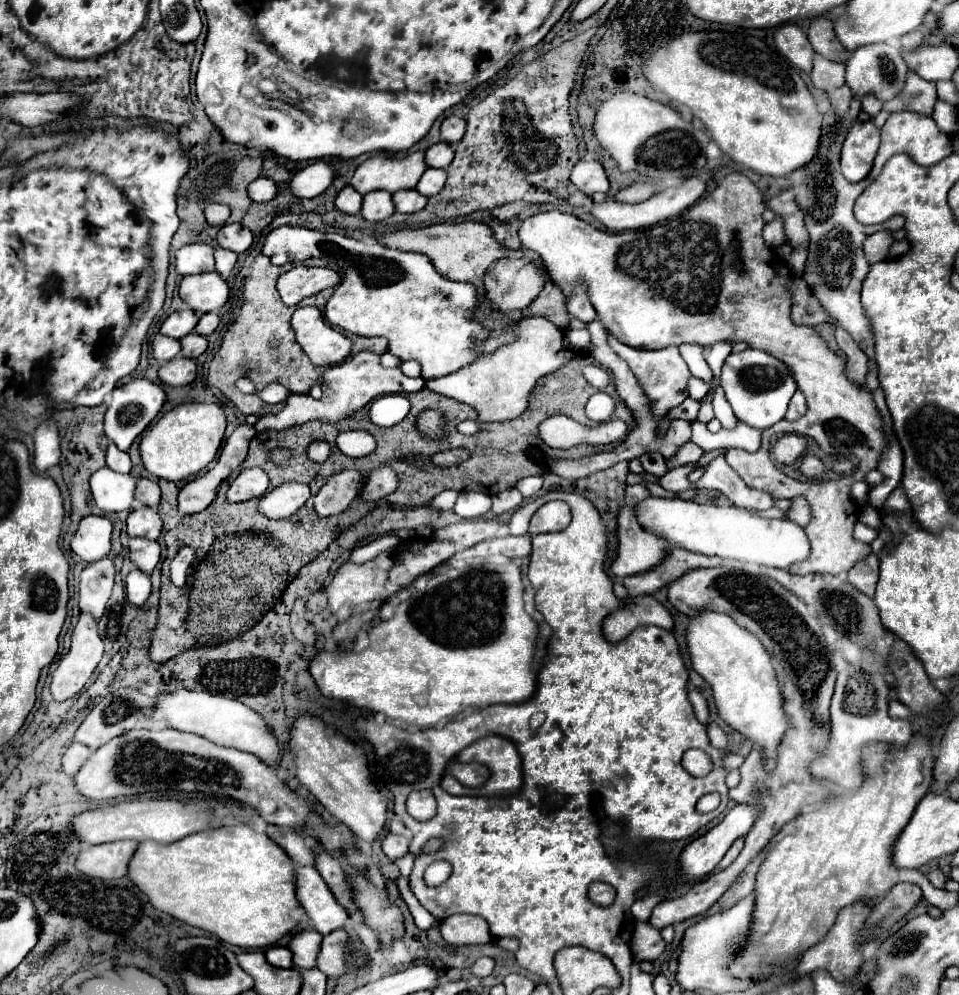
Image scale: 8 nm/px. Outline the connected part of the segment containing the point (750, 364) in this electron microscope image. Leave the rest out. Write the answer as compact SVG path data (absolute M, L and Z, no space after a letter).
M747 348L743 352L727 356L721 372L721 386L737 420L757 430L767 430L769 426L783 420L787 404L797 390L797 384L791 378L787 366L755 348Z

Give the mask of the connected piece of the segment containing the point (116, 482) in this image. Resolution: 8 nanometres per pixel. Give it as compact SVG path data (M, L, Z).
M103 466L101 470L91 474L89 486L95 504L103 512L129 510L133 504L135 478L131 474L121 474L111 470L109 466Z

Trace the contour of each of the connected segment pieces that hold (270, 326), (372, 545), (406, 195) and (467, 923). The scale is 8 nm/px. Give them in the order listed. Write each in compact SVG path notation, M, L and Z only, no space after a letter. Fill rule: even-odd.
M257 256L251 268L251 274L245 278L243 288L243 308L239 318L231 324L231 328L223 336L223 344L219 352L215 354L213 362L209 364L209 386L215 386L227 396L243 416L247 414L259 414L263 402L257 394L241 394L235 390L235 380L243 372L251 372L257 390L263 390L271 382L281 382L287 386L293 394L307 394L313 384L317 384L317 378L325 372L325 368L315 366L307 354L301 350L301 346L295 342L295 330L291 328L291 314L295 308L289 308L281 302L281 296L275 288L279 274L283 272L281 266L275 266L265 256ZM271 340L281 340L279 348L271 348Z
M389 532L389 534L385 534L385 536L379 536L379 538L363 544L363 546L359 546L359 548L355 548L355 550L349 554L347 562L365 564L367 560L373 560L377 554L381 554L381 552L385 552L385 550L391 550L391 548L395 548L397 544L399 544L399 536L397 536L395 532Z
M401 190L397 194L393 194L393 202L395 202L395 210L403 212L403 214L411 214L411 212L419 212L421 208L425 208L427 204L427 196L423 196L417 190Z
M455 914L445 918L445 922L439 924L439 932L447 944L455 946L487 944L493 940L487 922L481 916L469 916L469 914Z

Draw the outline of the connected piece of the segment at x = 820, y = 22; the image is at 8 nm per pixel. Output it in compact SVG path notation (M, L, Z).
M817 18L809 26L809 42L817 54L833 62L847 62L851 52L845 52L845 46L837 42L833 34L833 22L827 18Z

